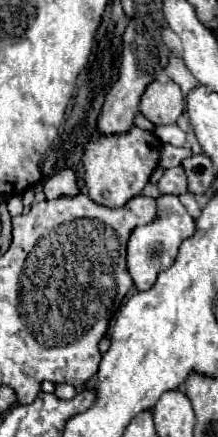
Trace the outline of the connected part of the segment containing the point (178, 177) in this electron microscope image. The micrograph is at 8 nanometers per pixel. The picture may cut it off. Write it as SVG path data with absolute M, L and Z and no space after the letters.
M171 167L163 173L163 177L157 183L159 191L163 195L183 195L187 193L187 175L183 171L183 167Z

